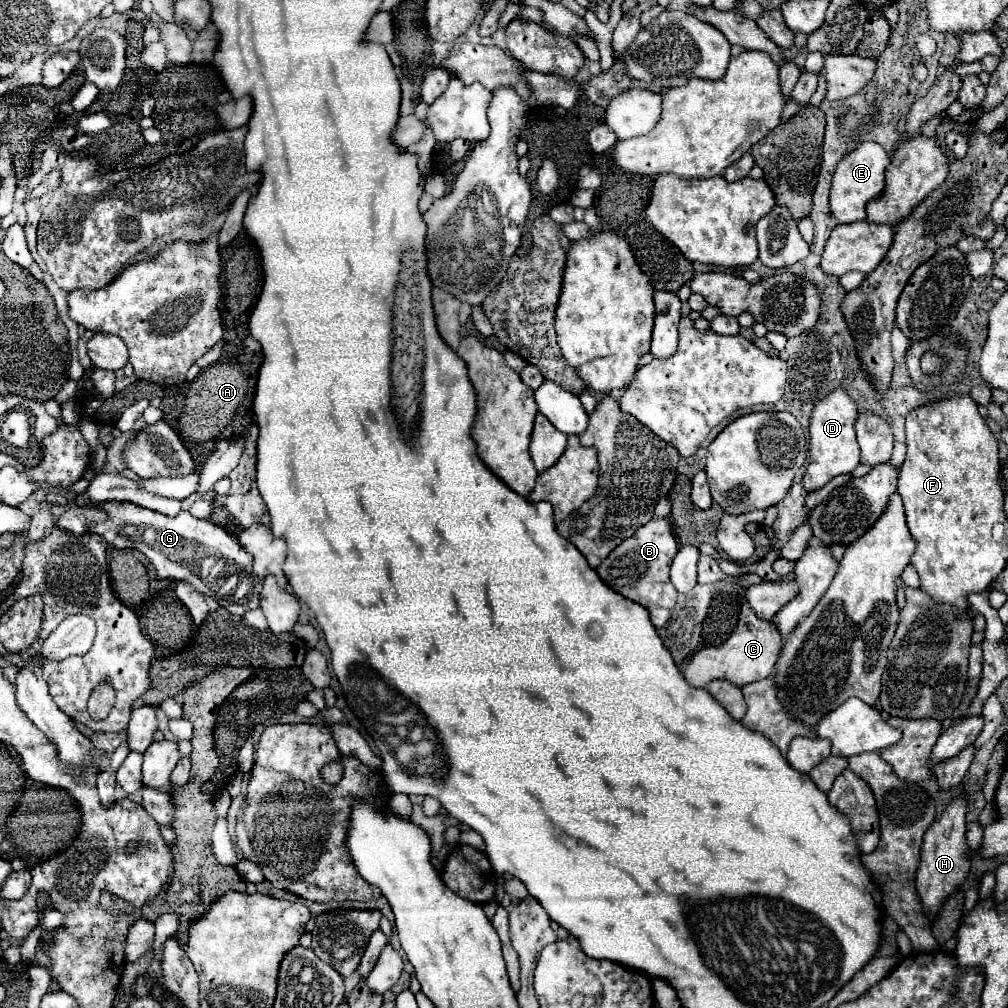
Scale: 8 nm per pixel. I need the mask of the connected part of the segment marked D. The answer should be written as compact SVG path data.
M841 386L815 404L809 420L809 464L803 474L803 486L807 492L819 490L835 476L849 474L859 466L859 444L853 426L855 418L857 406Z

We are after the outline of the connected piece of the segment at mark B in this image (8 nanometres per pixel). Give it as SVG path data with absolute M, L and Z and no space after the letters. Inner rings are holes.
M653 518L645 526L641 526L631 538L623 540L597 568L599 578L617 594L645 606L649 610L649 618L655 628L661 628L675 606L677 590L669 578L669 566L679 550L675 534L671 530L671 522L667 518Z

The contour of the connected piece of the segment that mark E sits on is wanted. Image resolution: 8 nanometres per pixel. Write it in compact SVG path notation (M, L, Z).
M863 142L859 144L851 154L847 154L833 176L833 188L831 188L831 212L835 218L843 224L851 224L857 220L865 220L865 208L867 202L873 198L879 198L885 188L885 168L889 164L891 156L877 144L877 142Z

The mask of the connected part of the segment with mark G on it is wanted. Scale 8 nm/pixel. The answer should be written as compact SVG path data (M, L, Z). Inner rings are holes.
M115 500L99 504L107 512L107 520L101 524L91 524L93 534L103 536L115 548L135 548L143 552L155 566L161 580L175 578L187 580L201 594L213 598L217 604L225 606L231 614L243 616L259 606L261 580L253 574L253 556L243 550L225 528L191 516L189 512L179 512L177 516L165 516L135 504L121 504Z

